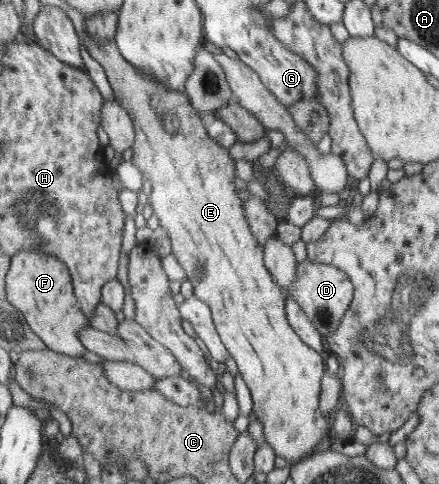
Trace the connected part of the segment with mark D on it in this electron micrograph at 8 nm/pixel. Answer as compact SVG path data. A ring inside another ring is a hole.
M308 259L304 262L297 262L297 279L290 286L289 296L302 306L314 326L322 332L323 336L332 334L346 317L351 302L354 301L354 284L350 276L341 271L338 267L325 264L316 264Z

